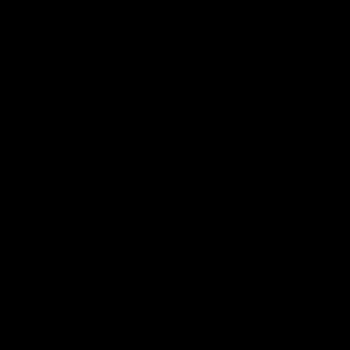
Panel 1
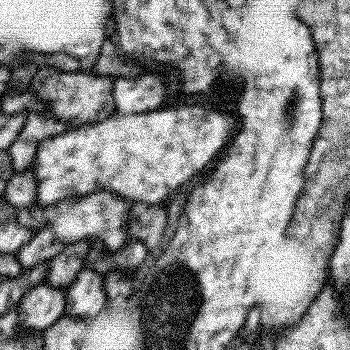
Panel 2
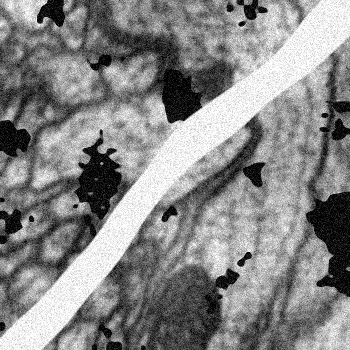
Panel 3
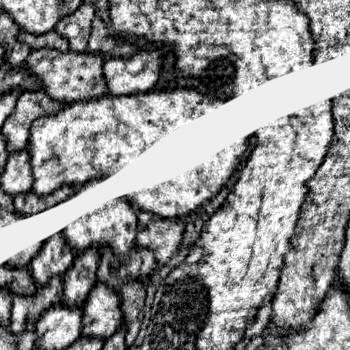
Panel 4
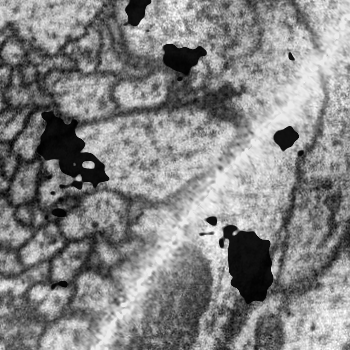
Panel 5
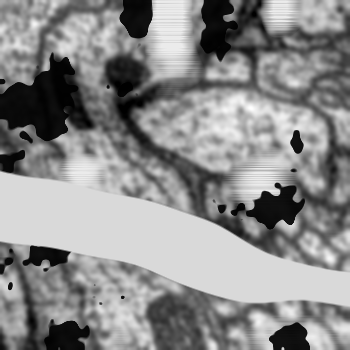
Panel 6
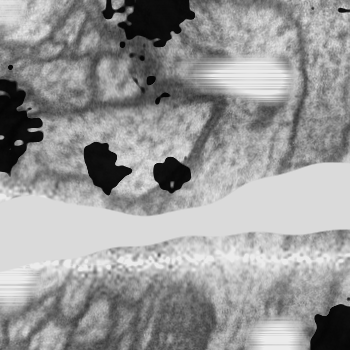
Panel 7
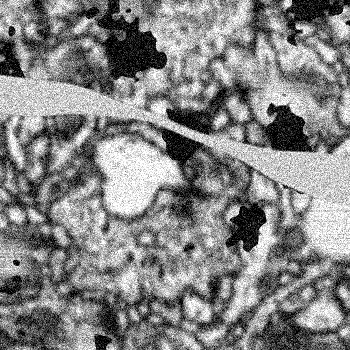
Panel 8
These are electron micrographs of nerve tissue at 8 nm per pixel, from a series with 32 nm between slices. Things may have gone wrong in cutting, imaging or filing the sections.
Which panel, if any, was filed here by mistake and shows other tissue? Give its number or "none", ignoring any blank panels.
8

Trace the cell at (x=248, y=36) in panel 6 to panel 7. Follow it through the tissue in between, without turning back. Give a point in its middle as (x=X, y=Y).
(x=91, y=41)

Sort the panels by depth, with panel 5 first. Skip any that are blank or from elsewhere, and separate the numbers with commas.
5, 3, 4, 2, 7, 6

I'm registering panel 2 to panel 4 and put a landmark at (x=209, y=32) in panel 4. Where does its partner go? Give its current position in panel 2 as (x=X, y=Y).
(x=217, y=46)

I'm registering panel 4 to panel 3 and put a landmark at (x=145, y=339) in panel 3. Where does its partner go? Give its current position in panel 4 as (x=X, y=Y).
(x=147, y=348)

